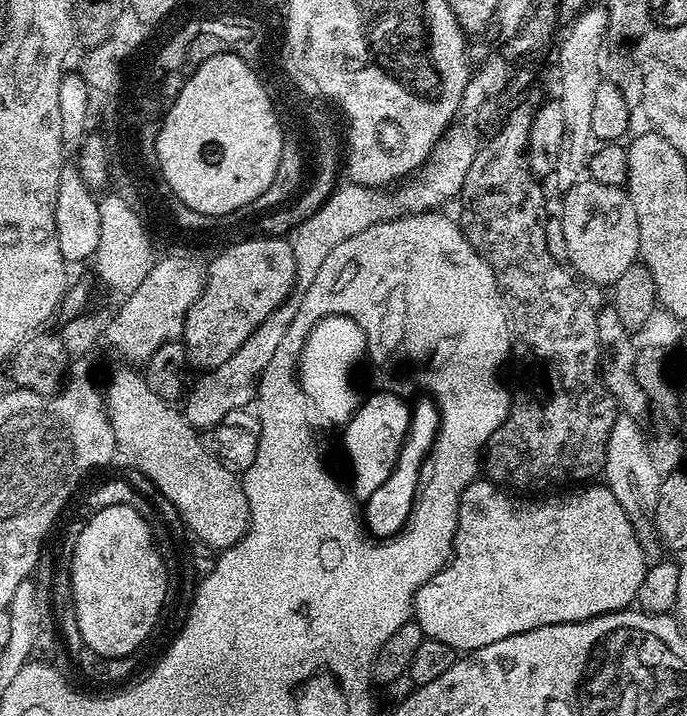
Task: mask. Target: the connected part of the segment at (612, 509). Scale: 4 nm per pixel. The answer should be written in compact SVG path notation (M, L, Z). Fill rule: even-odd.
M477 478L473 480L470 486L466 486L466 490L460 499L456 541L452 544L451 561L441 572L431 576L416 592L414 620L415 623L419 624L425 637L438 642L446 642L446 646L467 654L475 648L490 646L490 642L498 642L502 638L510 638L514 634L522 634L542 626L573 624L574 622L582 622L595 616L601 616L607 612L625 611L635 601L638 586L642 586L642 578L646 571L644 552L640 549L642 540L632 529L626 510L622 510L618 498L614 498L614 494L603 483L596 483L600 482L592 482L587 486L565 491L563 494L552 494L547 498L525 498L523 495L513 494L511 491L501 488L500 485L492 483L487 478Z

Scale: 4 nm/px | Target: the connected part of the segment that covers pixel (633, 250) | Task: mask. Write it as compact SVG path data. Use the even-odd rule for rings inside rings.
M585 178L582 182L578 182L578 186L570 186L570 190L562 198L562 204L564 204L564 209L560 212L560 236L564 239L565 250L568 251L567 263L571 271L581 281L589 280L592 284L612 286L618 278L622 277L627 268L638 260L640 235L634 202L624 188L606 186L602 182Z

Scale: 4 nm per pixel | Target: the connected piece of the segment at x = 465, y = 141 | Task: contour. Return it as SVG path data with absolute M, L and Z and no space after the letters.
M464 95L459 103L458 114L443 132L442 138L435 143L419 171L394 184L391 190L351 182L341 183L326 203L296 228L290 238L295 260L295 286L291 294L267 315L255 328L254 334L250 334L226 362L205 371L194 388L189 389L182 411L193 428L213 428L228 412L245 409L255 399L256 382L267 362L270 362L279 340L286 334L287 327L293 322L306 290L318 276L318 270L326 258L343 247L346 241L357 239L362 233L371 231L377 224L387 220L408 215L418 216L424 212L439 211L444 217L459 223L462 216L462 184L482 143L483 134L477 123L479 121L475 117L468 115L468 98Z

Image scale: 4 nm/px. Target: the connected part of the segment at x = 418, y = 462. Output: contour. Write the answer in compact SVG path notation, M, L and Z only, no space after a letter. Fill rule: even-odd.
M423 394L410 404L410 419L407 421L407 432L404 443L400 448L400 456L396 466L382 486L362 504L362 524L373 537L391 538L397 536L406 526L412 513L412 506L416 503L416 493L422 479L422 469L428 459L436 434L440 430L440 407L431 395Z

